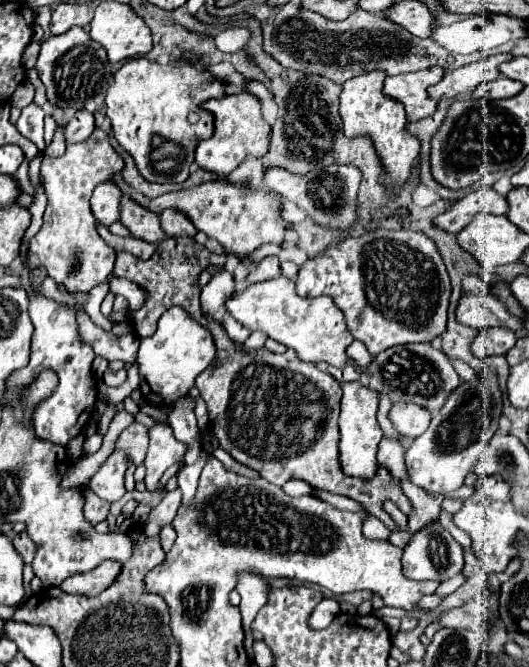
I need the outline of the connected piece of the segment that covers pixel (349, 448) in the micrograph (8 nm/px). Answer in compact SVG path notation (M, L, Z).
M344 382L342 384L344 396L340 402L340 466L342 472L348 476L356 476L362 480L374 478L378 474L378 444L382 440L382 430L376 420L376 410L378 410L378 392L364 388L358 382Z

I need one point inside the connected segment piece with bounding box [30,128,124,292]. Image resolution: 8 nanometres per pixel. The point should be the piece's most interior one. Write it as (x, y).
(68, 246)

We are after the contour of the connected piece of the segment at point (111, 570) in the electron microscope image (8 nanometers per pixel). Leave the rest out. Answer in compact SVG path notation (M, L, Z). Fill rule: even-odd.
M106 560L96 570L90 570L90 572L84 572L84 574L74 574L74 576L66 578L66 582L62 582L60 588L64 592L70 592L70 594L96 596L114 582L120 568L122 568L122 564Z

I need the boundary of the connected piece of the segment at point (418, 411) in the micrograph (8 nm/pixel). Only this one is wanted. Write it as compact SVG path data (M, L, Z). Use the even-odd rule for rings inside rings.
M394 402L388 412L388 418L402 438L420 436L430 424L430 412L410 402Z

